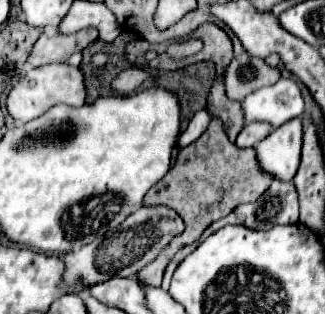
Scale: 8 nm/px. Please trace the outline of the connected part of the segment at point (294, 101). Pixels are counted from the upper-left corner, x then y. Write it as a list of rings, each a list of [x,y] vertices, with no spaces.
[[[281,78],[273,86],[265,86],[249,94],[243,102],[245,122],[269,122],[273,128],[301,116],[303,98],[295,80]]]

